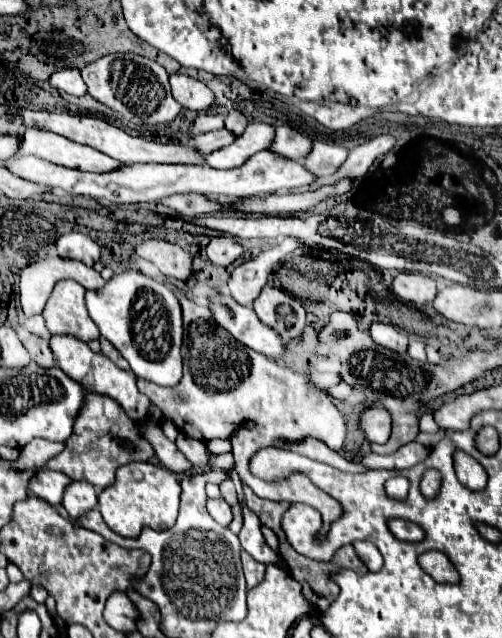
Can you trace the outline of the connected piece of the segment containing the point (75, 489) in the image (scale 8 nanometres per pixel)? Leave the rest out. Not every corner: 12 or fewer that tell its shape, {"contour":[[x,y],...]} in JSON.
{"contour":[[74,482],[64,492],[72,520],[96,508],[90,482]]}

